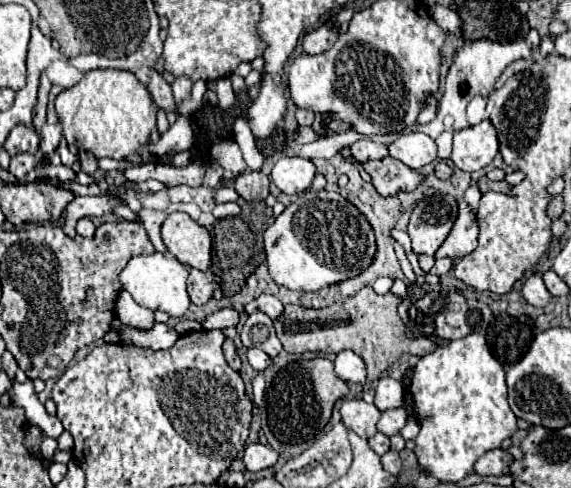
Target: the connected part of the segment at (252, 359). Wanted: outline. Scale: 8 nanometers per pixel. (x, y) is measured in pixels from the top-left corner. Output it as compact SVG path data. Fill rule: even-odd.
M258 347L246 349L246 357L248 357L248 363L250 363L256 371L262 371L262 369L266 369L266 367L270 365L270 357L268 357L264 351L260 351Z

